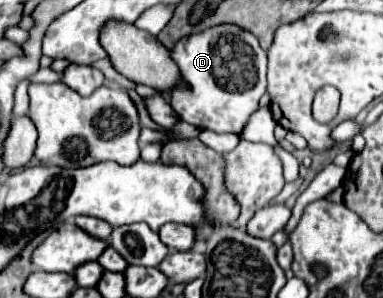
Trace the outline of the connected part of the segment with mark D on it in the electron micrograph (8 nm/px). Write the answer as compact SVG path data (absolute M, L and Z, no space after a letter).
M215 26L201 34L193 34L181 38L177 46L171 50L173 60L179 64L183 78L189 82L191 90L175 90L171 94L171 106L179 114L179 118L187 124L193 124L201 130L213 130L217 134L241 134L251 118L251 114L259 108L259 98L265 94L265 72L267 72L267 54L259 48L257 38L251 32L245 32L237 26Z

